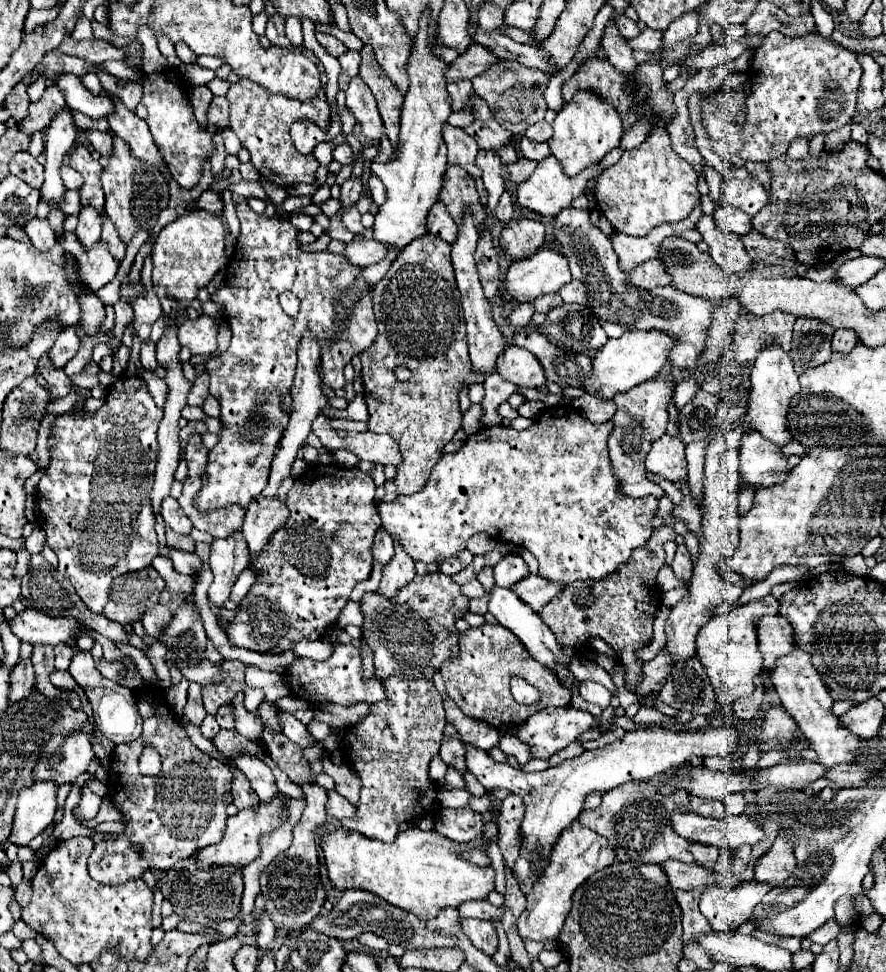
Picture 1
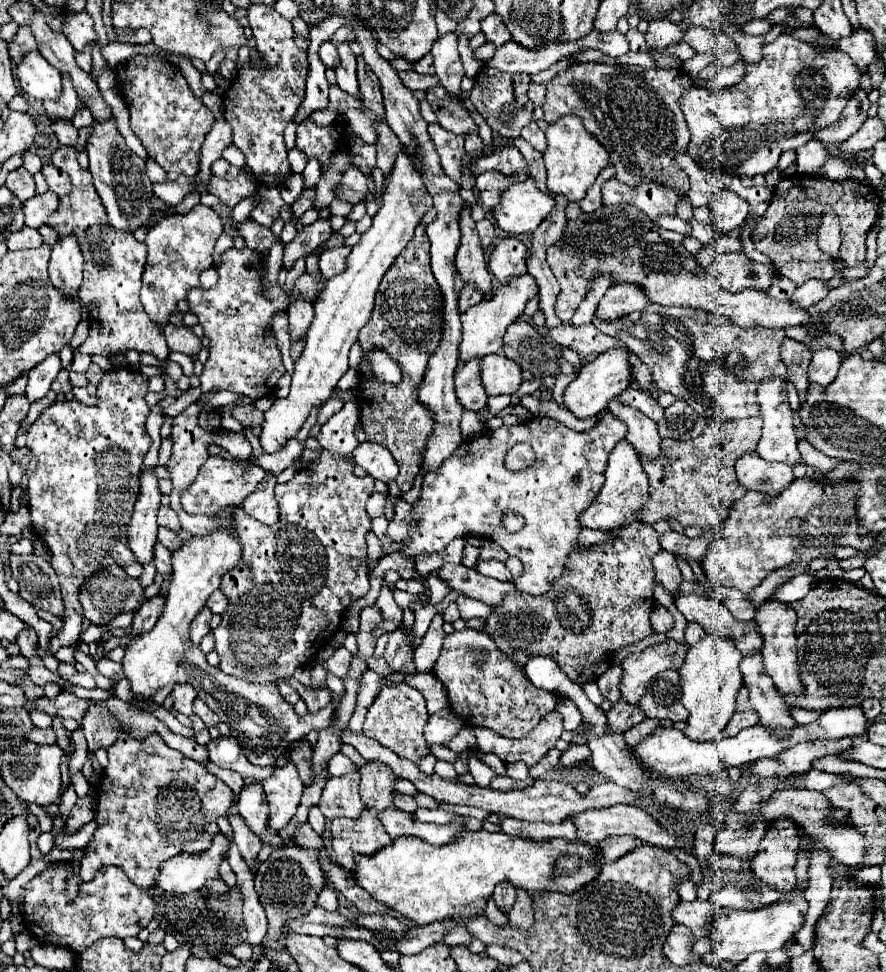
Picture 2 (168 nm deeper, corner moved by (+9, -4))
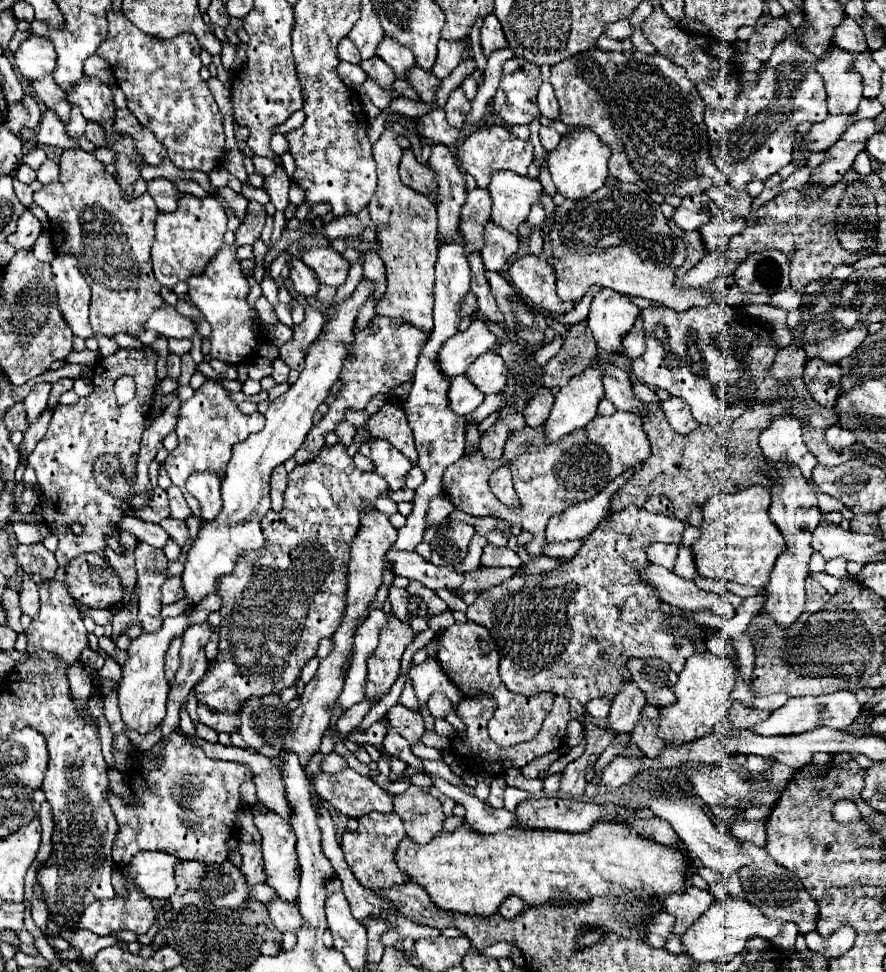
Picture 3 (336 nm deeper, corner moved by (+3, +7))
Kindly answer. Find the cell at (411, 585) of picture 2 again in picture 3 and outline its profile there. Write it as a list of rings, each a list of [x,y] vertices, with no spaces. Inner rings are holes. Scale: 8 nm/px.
[[[392,586],[389,590],[388,598],[392,604],[392,612],[401,620],[408,623],[407,598],[410,594],[404,588]]]

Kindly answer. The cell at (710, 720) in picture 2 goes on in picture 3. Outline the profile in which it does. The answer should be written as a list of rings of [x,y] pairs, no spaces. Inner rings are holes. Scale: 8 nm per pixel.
[[[709,650],[701,654],[693,654],[687,658],[679,680],[671,688],[677,696],[677,704],[661,708],[661,722],[659,722],[659,736],[663,740],[671,740],[677,744],[691,742],[715,732],[715,726],[727,718],[731,702],[731,690],[737,682],[737,666],[733,660],[717,656]]]

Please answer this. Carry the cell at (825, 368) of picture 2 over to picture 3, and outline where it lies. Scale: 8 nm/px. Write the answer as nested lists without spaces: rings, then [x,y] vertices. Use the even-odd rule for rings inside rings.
[[[809,360],[805,366],[805,384],[813,400],[825,408],[831,408],[839,396],[841,370],[837,364],[823,364],[823,360]]]

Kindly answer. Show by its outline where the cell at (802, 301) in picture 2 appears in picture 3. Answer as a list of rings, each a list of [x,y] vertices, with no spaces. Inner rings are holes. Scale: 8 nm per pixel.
[[[787,288],[787,290],[779,292],[779,294],[773,294],[773,298],[771,298],[769,304],[779,306],[779,308],[783,308],[787,312],[793,312],[793,310],[797,310],[801,306],[801,300],[803,300],[803,290]]]

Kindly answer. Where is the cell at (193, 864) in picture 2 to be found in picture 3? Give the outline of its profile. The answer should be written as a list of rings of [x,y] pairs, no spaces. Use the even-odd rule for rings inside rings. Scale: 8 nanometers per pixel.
[[[137,852],[127,864],[127,872],[149,898],[165,900],[177,888],[175,868],[179,864],[179,858],[167,852]]]

